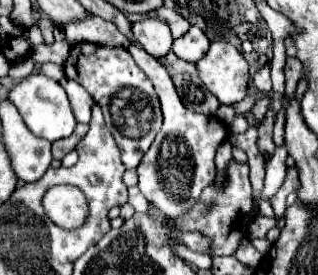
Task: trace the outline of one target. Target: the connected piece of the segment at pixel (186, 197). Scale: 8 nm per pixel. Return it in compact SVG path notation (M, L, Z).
M133 45L133 57L137 65L145 71L145 75L153 81L163 109L163 127L137 167L137 187L153 207L157 207L169 219L175 219L189 211L199 201L203 189L215 181L215 153L219 145L227 139L229 129L223 127L217 117L199 115L187 109L177 97L177 91L165 67L161 67L161 63L151 57L143 47Z

